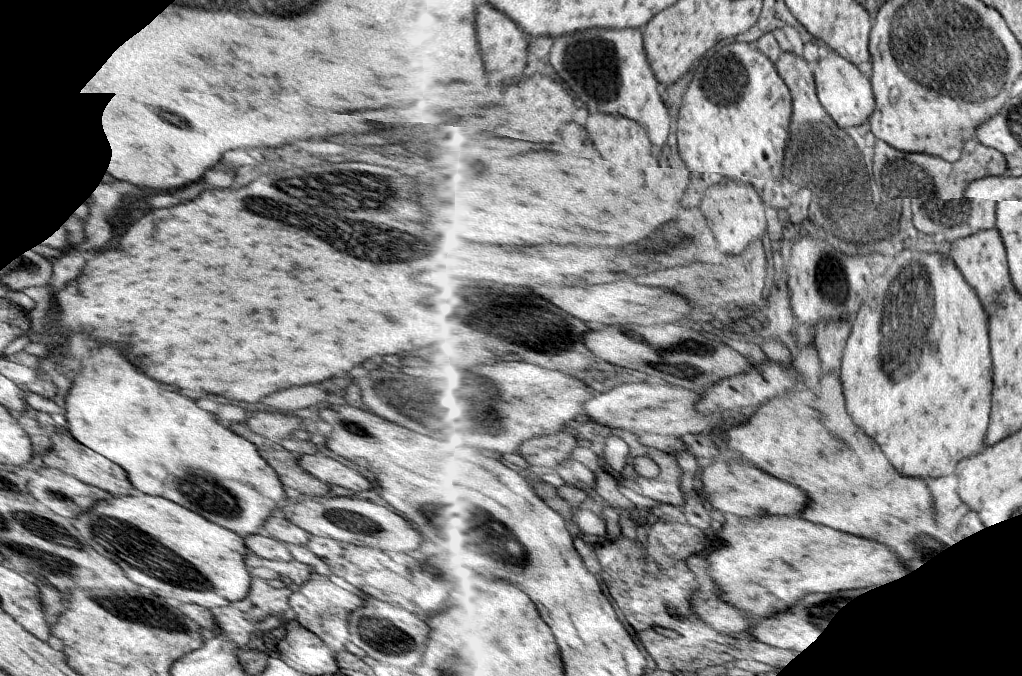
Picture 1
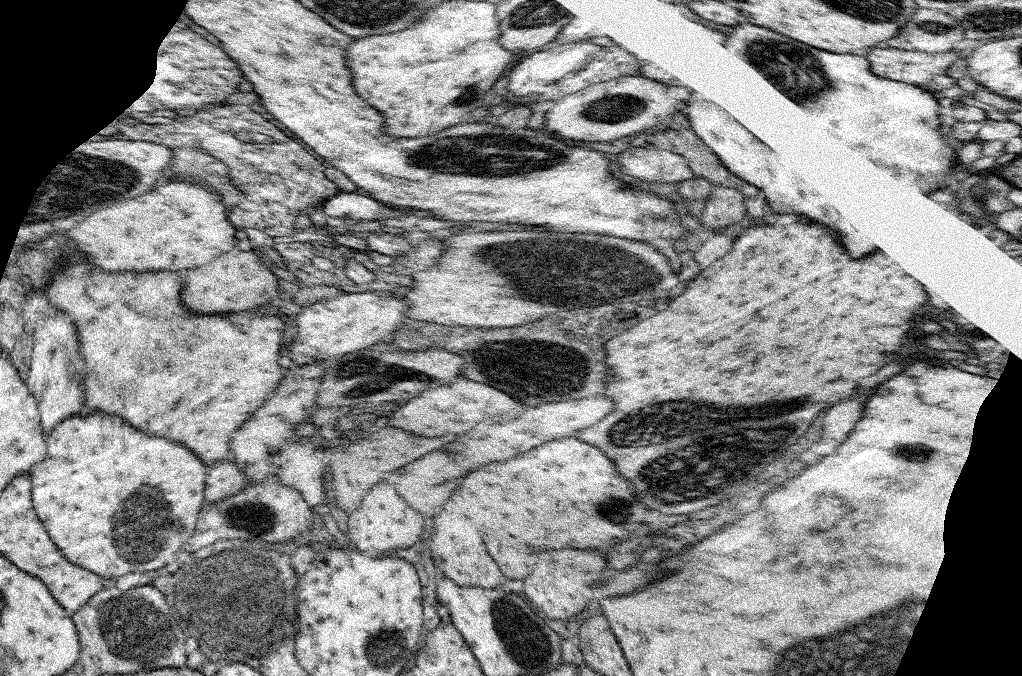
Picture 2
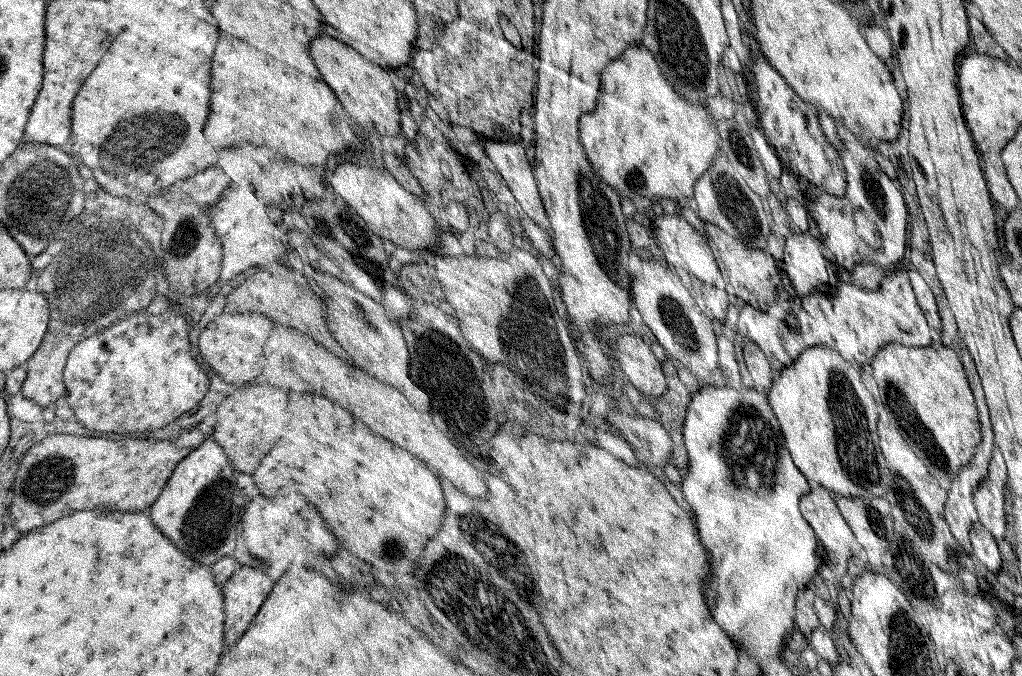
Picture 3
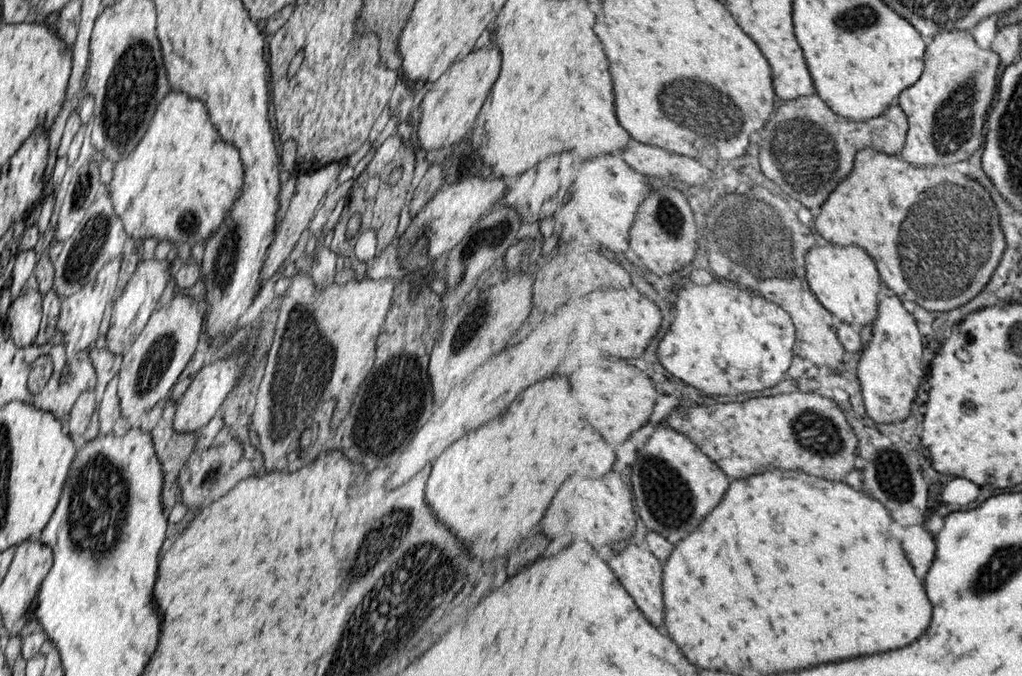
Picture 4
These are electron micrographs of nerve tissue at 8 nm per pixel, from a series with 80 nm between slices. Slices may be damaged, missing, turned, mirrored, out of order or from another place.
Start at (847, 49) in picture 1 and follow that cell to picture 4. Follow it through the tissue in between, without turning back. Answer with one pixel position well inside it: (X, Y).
(891, 373)

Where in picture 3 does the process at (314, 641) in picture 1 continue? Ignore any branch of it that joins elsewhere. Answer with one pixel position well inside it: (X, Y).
(805, 261)

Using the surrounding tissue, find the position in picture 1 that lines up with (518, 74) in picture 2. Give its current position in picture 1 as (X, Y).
(420, 595)

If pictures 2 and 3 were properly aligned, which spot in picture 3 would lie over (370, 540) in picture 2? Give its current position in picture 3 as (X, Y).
(212, 341)

